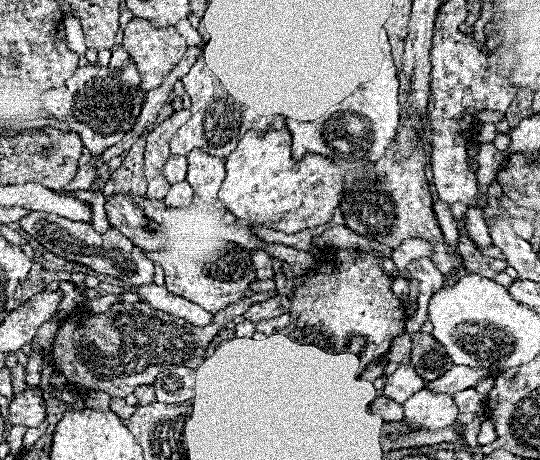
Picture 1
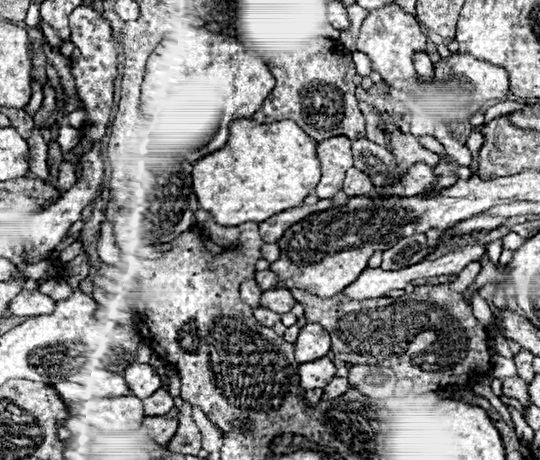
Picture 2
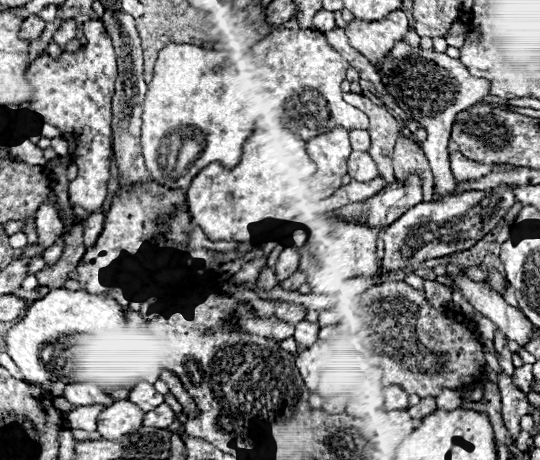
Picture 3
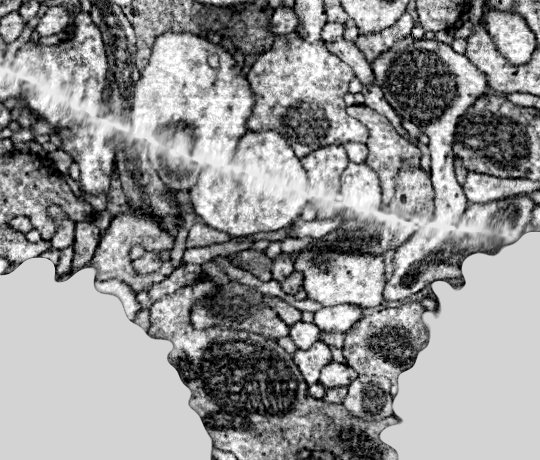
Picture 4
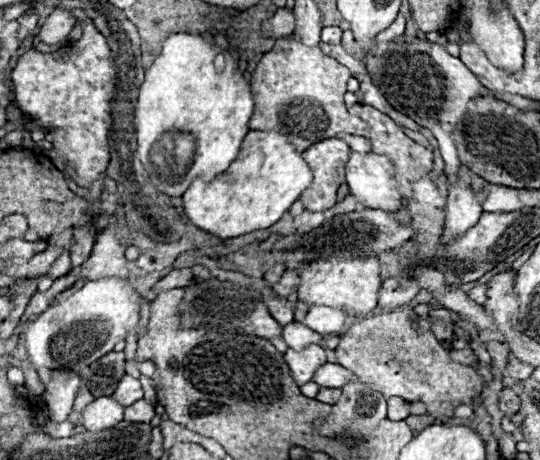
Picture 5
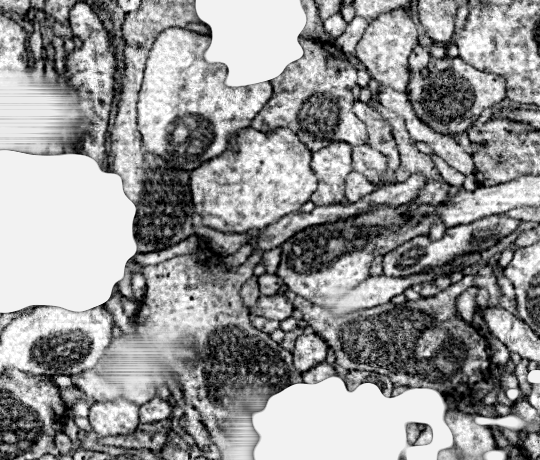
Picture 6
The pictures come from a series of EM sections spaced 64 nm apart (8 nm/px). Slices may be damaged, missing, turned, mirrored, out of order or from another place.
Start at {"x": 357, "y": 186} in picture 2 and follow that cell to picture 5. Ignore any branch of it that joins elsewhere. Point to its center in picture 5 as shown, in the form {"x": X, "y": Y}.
{"x": 370, "y": 175}

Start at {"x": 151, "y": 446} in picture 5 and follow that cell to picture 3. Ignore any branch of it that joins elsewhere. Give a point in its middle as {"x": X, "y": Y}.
{"x": 178, "y": 456}

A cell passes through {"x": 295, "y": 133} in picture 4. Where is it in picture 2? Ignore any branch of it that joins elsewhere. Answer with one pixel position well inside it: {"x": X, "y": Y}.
{"x": 314, "y": 87}

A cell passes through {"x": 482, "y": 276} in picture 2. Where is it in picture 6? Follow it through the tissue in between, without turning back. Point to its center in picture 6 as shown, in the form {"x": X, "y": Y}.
{"x": 467, "y": 303}

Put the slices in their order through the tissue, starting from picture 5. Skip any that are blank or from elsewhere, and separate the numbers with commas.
5, 4, 3, 1, 6, 2

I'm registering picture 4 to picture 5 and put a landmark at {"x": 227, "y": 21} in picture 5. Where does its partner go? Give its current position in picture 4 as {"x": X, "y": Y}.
{"x": 222, "y": 22}

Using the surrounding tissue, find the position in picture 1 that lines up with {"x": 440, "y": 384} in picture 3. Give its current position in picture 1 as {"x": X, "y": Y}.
{"x": 104, "y": 388}

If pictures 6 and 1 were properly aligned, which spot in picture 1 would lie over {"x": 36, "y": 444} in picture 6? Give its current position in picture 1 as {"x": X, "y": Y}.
{"x": 509, "y": 438}

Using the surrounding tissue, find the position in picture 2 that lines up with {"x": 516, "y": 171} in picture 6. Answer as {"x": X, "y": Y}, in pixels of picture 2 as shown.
{"x": 517, "y": 165}

